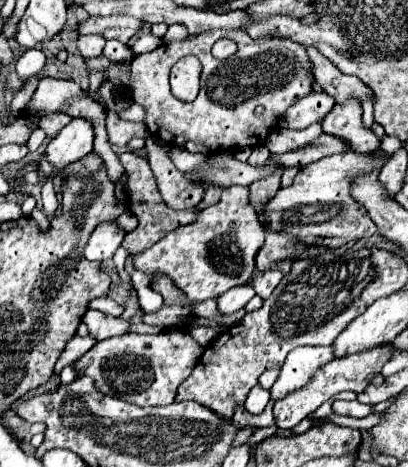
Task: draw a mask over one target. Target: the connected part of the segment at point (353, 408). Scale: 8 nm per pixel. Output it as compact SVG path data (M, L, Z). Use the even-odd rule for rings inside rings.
M333 401L333 411L349 417L367 417L373 411L373 405L365 405L359 401Z

